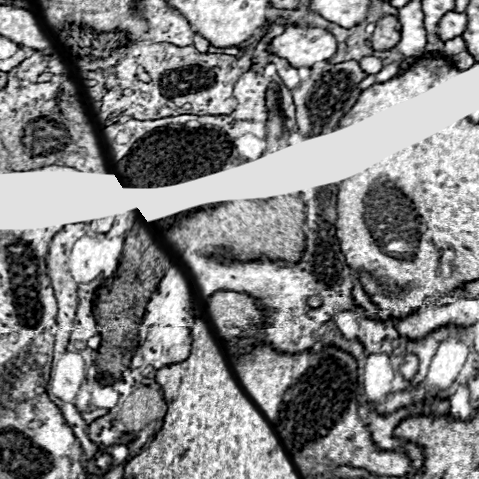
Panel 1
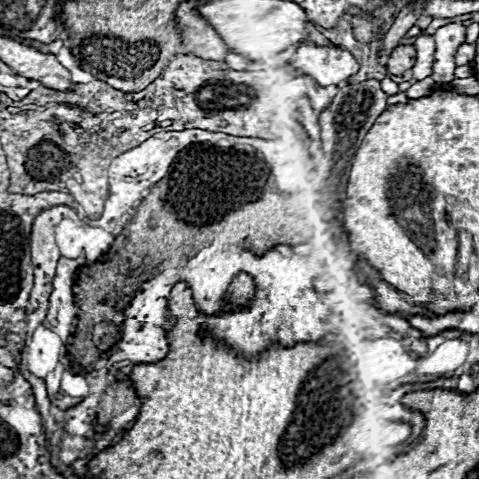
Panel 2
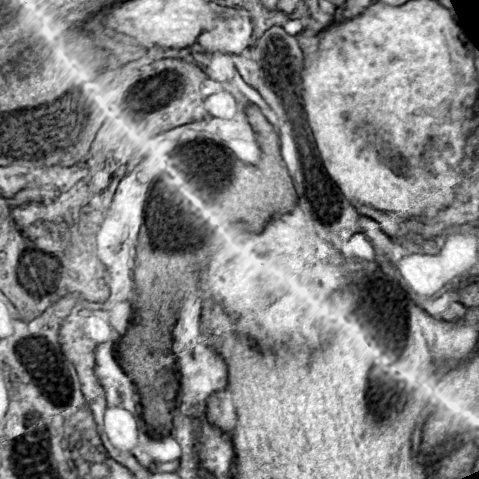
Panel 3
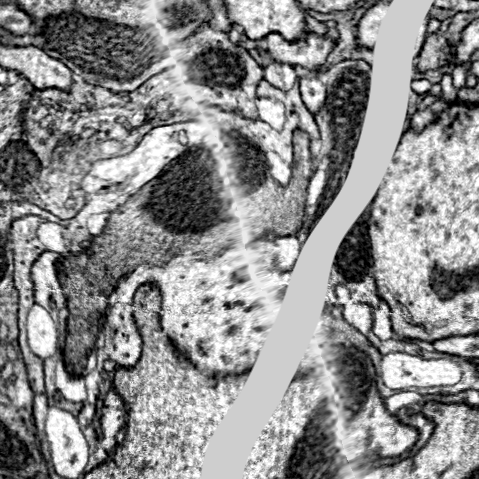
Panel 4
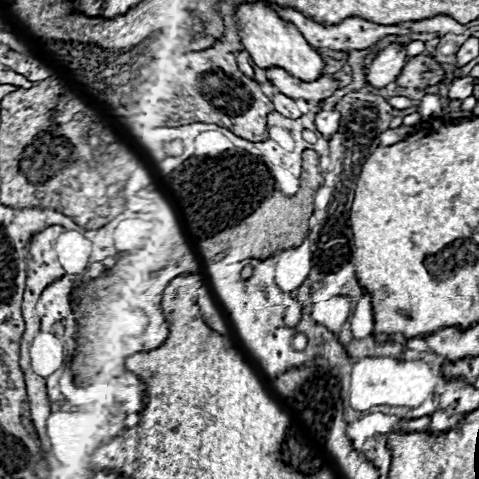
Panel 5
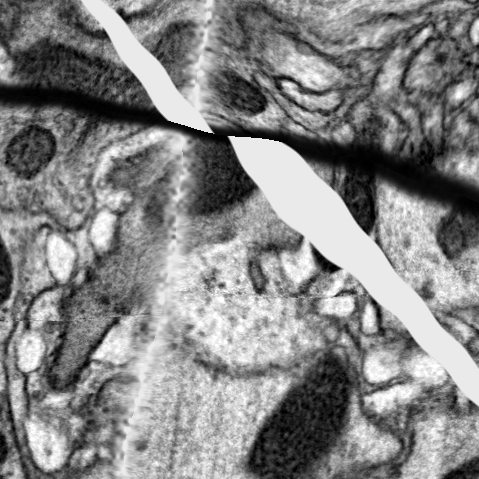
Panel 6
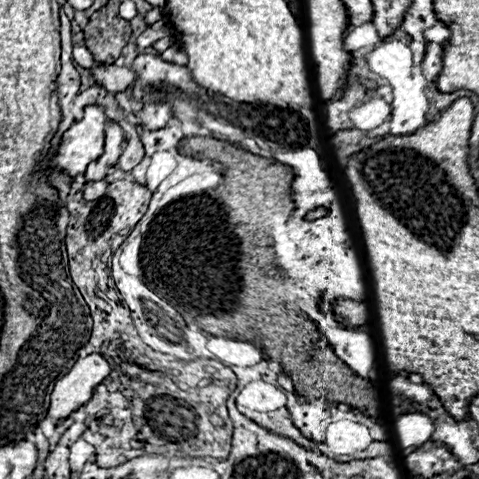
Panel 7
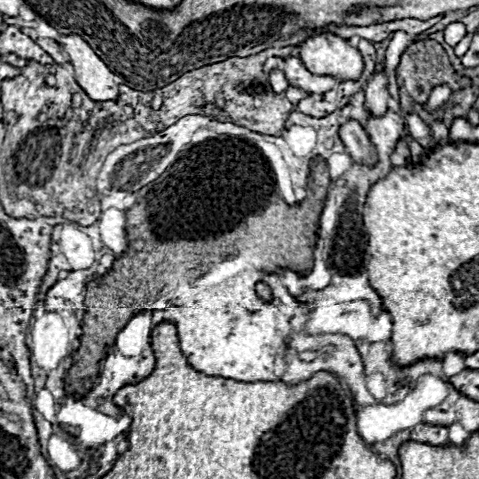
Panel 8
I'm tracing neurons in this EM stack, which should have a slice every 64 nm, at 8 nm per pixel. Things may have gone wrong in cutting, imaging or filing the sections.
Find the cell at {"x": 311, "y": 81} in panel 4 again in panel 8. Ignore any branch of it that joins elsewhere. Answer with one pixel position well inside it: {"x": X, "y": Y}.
{"x": 355, "y": 138}

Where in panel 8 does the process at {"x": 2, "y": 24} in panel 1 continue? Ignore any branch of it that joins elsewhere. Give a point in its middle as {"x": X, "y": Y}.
{"x": 93, "y": 75}

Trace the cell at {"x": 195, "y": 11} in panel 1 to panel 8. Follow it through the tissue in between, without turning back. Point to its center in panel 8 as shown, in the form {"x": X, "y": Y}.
{"x": 323, "y": 55}

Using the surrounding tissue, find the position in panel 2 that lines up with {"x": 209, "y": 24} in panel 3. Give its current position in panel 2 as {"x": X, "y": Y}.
{"x": 308, "y": 51}

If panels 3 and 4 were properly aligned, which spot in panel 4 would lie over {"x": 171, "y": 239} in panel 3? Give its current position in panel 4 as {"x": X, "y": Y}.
{"x": 170, "y": 206}

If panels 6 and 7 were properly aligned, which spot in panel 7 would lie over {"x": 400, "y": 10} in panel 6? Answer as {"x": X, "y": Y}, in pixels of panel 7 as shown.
{"x": 51, "y": 73}

